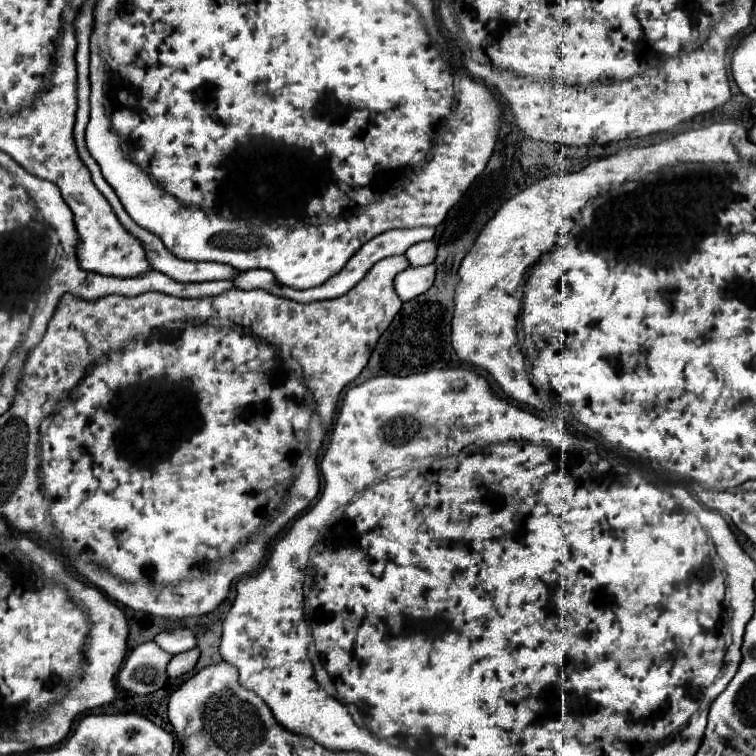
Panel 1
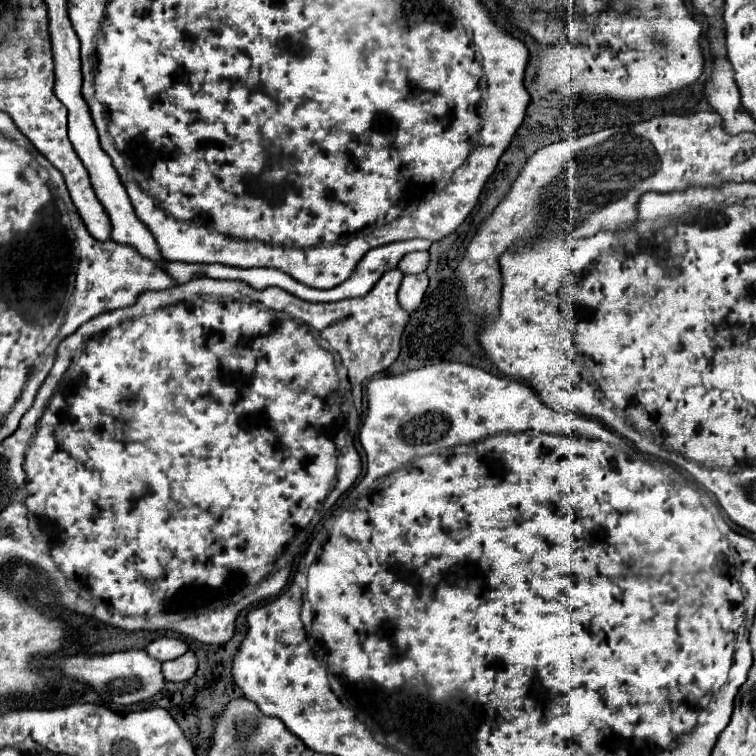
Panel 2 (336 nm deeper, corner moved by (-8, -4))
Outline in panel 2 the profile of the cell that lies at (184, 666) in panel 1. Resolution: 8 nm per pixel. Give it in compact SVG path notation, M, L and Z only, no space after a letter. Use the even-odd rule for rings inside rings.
M186 652L184 656L162 664L162 672L168 682L186 682L194 676L196 668L198 668L198 662L194 652Z

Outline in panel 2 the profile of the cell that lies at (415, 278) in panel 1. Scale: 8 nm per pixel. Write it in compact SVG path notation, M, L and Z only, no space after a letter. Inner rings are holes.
M426 272L404 276L404 280L400 284L400 306L408 312L416 310L424 298L426 288L428 288L428 274Z

